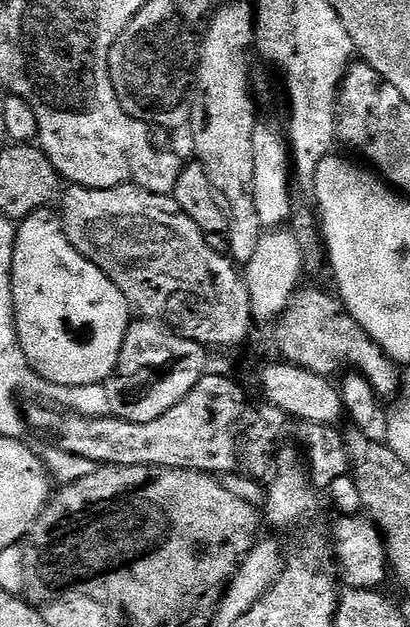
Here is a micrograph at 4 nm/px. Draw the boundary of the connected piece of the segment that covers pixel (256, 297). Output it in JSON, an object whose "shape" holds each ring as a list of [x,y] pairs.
{"shape":[[[274,228],[263,233],[260,244],[256,244],[256,253],[252,260],[244,263],[246,287],[250,293],[250,313],[255,319],[270,322],[277,319],[290,305],[304,275],[302,258],[296,236],[289,228]]]}

